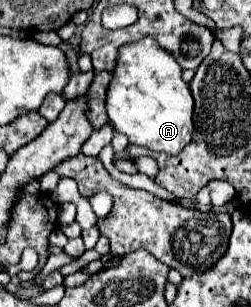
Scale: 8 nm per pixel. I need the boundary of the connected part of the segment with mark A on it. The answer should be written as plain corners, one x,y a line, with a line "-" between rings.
151,37
123,45
119,51
113,81
107,91
107,115
115,131
129,137
129,143
157,153
175,155
191,141
193,97
181,79
181,69
169,51
163,51

